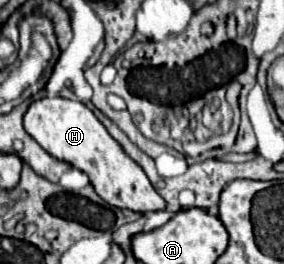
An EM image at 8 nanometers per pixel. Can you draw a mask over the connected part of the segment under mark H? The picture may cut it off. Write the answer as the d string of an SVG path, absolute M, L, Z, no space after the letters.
M59 95L33 101L23 117L23 125L25 131L49 155L67 161L75 169L83 171L95 187L97 195L105 199L105 203L119 209L131 209L137 213L165 209L163 197L155 191L145 171L121 149L121 145L109 135L109 131L101 125L93 111L87 109L81 101L63 99Z

